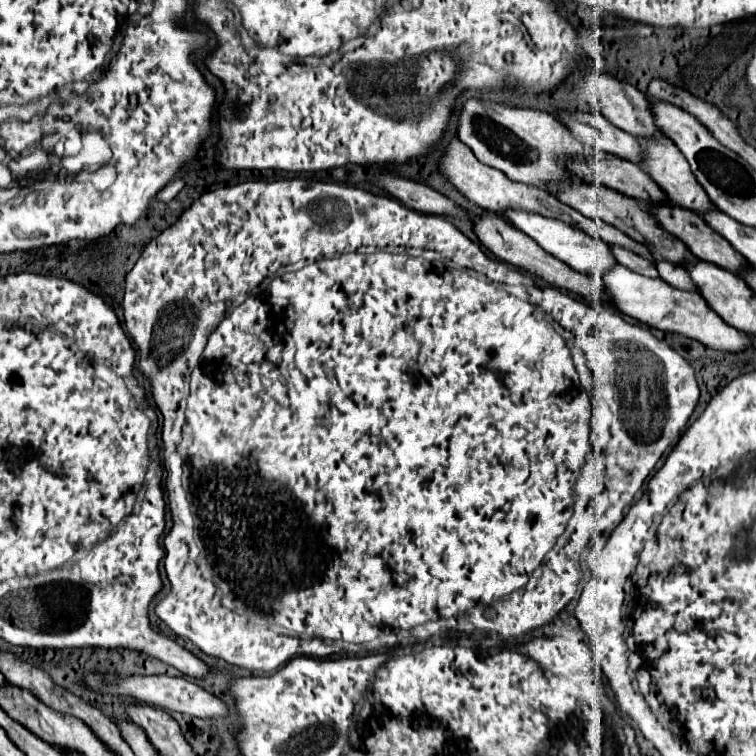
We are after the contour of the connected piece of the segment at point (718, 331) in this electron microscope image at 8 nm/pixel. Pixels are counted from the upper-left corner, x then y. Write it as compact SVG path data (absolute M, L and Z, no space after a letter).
M613 264L607 272L601 274L601 278L605 284L605 294L609 296L609 302L619 312L635 318L641 324L659 328L663 332L677 332L687 338L699 340L709 348L727 350L727 352L739 352L739 350L747 348L747 344L749 344L747 334L721 322L719 314L715 314L711 308L707 308L705 300L697 292L673 288L671 284L667 284L661 278L641 276L637 272L631 272L623 264Z

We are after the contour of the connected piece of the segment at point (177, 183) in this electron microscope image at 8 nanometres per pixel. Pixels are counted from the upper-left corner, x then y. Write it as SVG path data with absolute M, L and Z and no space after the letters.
M173 180L171 184L167 184L161 192L159 192L159 196L157 196L157 200L161 200L161 202L169 202L169 200L173 200L177 194L179 194L179 190L183 188L183 180Z

